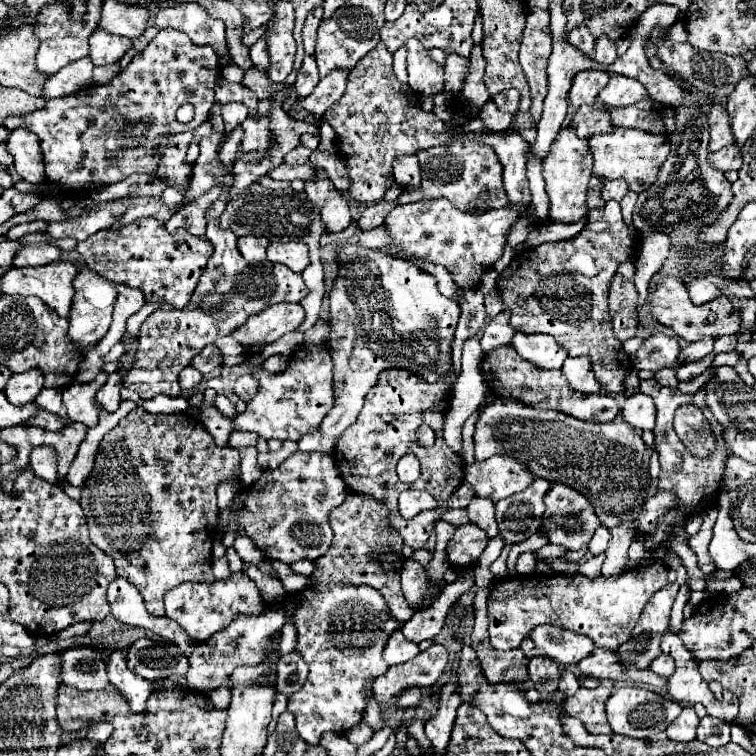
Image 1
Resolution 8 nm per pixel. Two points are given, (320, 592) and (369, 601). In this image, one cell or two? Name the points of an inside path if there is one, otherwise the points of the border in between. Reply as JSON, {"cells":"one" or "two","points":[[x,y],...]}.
{"cells":"one","points":[[344,595]]}

